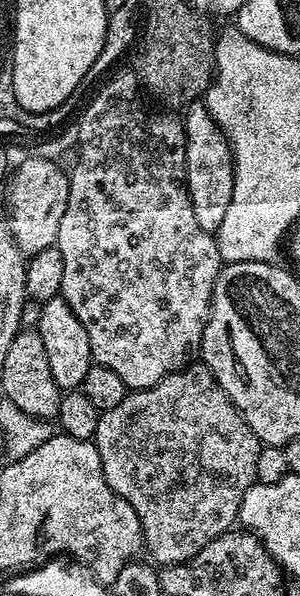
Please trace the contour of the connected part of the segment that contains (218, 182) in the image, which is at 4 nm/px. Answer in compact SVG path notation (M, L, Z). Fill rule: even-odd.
M205 102L191 103L189 107L185 108L184 122L186 124L186 188L188 197L192 201L192 210L196 213L196 222L200 224L200 229L217 233L225 215L228 214L228 205L232 205L232 185L234 184L232 148L222 130L218 128L218 122L207 111Z

